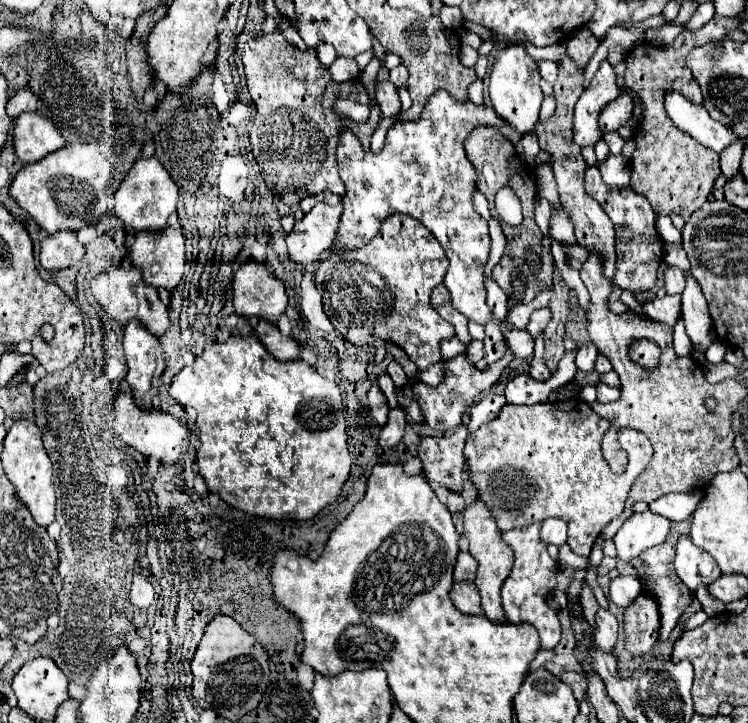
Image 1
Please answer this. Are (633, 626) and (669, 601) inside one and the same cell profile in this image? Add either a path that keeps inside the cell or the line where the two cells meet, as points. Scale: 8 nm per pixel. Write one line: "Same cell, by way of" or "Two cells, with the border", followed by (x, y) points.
Two cells, with the border (641, 593), (651, 594), (658, 601), (660, 607), (660, 618), (662, 621), (662, 627), (660, 628), (659, 643)

